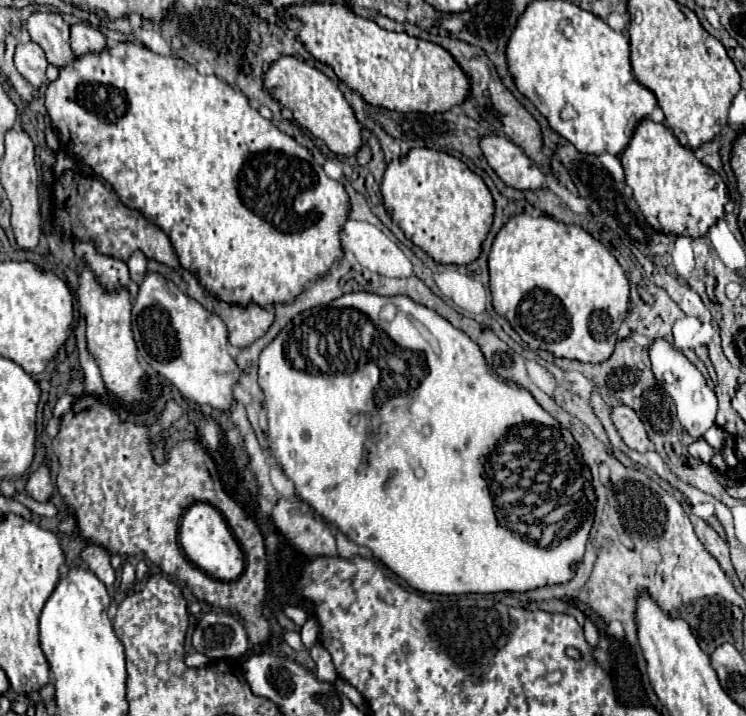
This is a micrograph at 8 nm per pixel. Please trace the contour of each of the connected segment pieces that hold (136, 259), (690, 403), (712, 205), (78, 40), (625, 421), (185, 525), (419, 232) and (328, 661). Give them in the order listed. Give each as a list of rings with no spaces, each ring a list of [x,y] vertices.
[[[136,250],[136,252],[130,256],[130,260],[126,262],[128,268],[130,268],[130,278],[132,278],[136,284],[140,284],[140,280],[144,278],[146,262],[148,262],[148,258],[146,258],[140,250]]]
[[[656,340],[650,346],[650,360],[652,360],[652,370],[656,380],[662,384],[662,388],[670,394],[670,398],[676,404],[680,424],[692,438],[700,438],[710,426],[714,426],[714,418],[718,410],[718,398],[714,390],[706,384],[706,378],[702,376],[702,372],[666,340]]]
[[[642,120],[640,126],[636,128],[628,148],[622,154],[622,166],[626,172],[626,182],[634,192],[634,200],[638,202],[642,216],[658,232],[674,234],[674,236],[688,236],[688,238],[702,238],[720,218],[724,218],[724,206],[728,202],[728,192],[726,192],[724,180],[710,166],[696,160],[694,152],[684,148],[666,124]]]
[[[74,24],[70,26],[68,44],[76,56],[82,56],[84,52],[100,52],[100,48],[106,48],[106,38],[90,24]]]
[[[614,406],[610,410],[612,422],[618,430],[618,434],[622,436],[622,440],[626,442],[628,448],[638,450],[638,452],[646,452],[650,448],[650,440],[644,432],[644,424],[640,422],[640,418],[636,416],[636,412],[628,406]]]
[[[196,502],[194,506],[188,508],[188,512],[182,518],[180,524],[180,546],[184,548],[184,554],[188,556],[188,560],[198,566],[200,570],[204,570],[206,574],[210,574],[212,578],[218,580],[236,580],[242,574],[242,550],[238,546],[238,542],[234,540],[234,536],[230,534],[222,514],[212,508],[210,504],[204,502]]]
[[[412,148],[406,156],[396,158],[388,164],[382,180],[382,196],[388,214],[406,234],[406,238],[412,240],[412,244],[424,250],[428,256],[432,256],[434,262],[470,264],[480,256],[482,242],[486,240],[492,226],[494,198],[484,180],[474,174],[462,160],[430,148]]]
[[[314,644],[310,648],[310,654],[316,662],[316,678],[322,680],[322,682],[334,682],[338,678],[338,674],[336,674],[336,668],[332,664],[332,658],[330,658],[328,650],[322,644]]]

